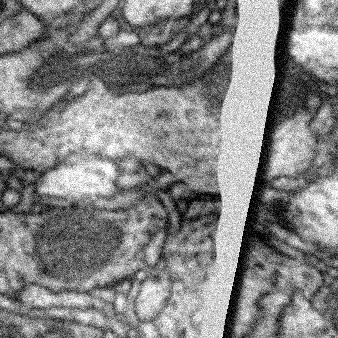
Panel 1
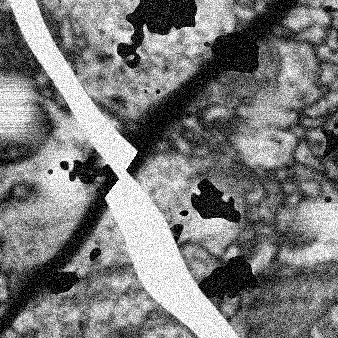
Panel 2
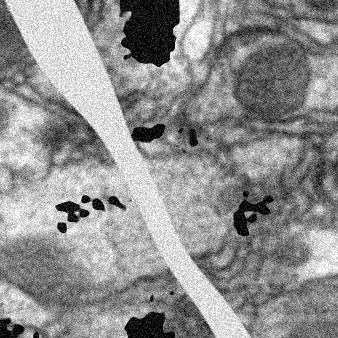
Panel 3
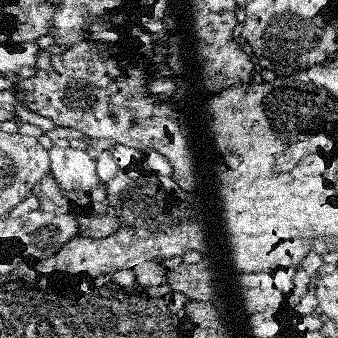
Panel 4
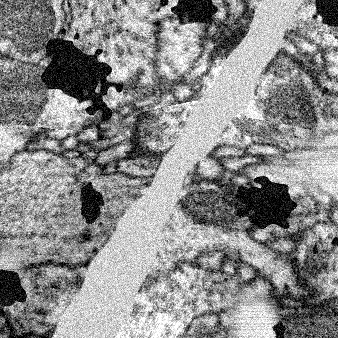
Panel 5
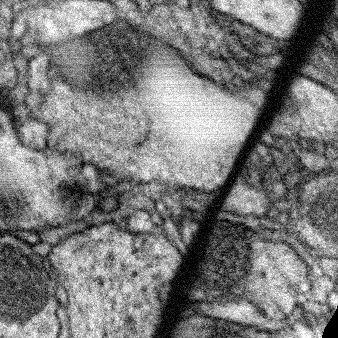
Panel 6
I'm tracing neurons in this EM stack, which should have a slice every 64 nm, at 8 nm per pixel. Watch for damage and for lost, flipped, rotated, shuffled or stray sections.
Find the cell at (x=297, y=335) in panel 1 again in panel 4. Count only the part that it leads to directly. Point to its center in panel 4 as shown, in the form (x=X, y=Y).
(x=289, y=21)

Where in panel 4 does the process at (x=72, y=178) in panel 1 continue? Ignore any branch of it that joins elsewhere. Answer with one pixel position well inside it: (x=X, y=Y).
(x=74, y=169)

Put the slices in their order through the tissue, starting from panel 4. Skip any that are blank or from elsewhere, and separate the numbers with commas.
4, 5, 2, 3, 6, 1

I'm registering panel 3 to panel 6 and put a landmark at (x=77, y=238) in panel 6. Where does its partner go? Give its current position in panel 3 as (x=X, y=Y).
(x=53, y=95)

